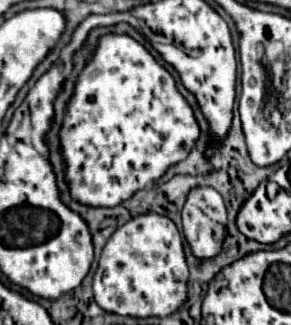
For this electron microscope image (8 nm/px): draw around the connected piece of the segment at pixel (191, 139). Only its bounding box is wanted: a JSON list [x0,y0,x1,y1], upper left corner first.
[59,34,201,208]

